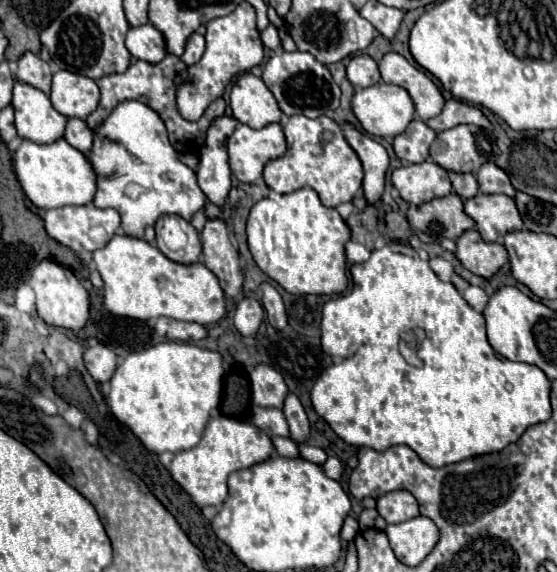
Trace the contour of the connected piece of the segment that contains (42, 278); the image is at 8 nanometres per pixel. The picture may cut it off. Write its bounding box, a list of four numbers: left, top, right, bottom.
[30,261,88,331]

